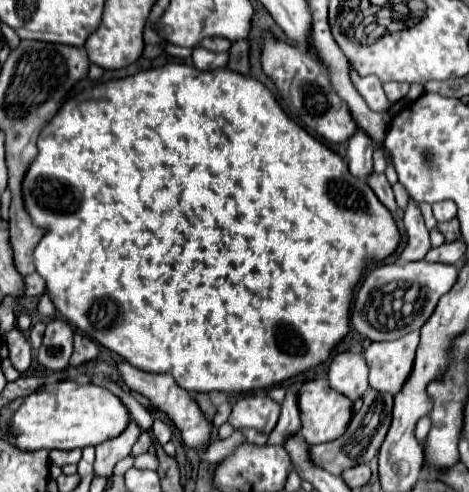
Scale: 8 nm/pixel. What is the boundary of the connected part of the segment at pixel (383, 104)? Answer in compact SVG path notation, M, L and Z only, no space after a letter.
M352 71L352 81L358 89L358 93L364 97L366 105L372 109L372 111L378 111L378 113L388 113L390 109L390 103L382 91L382 83L376 81L376 77L368 75L368 77L360 77Z

